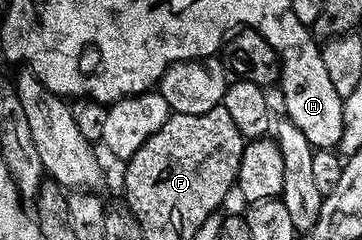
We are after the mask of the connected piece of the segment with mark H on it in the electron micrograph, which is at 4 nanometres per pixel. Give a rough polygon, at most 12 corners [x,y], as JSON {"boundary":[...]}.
{"boundary":[[310,32],[278,49],[285,116],[335,148],[343,98]]}

